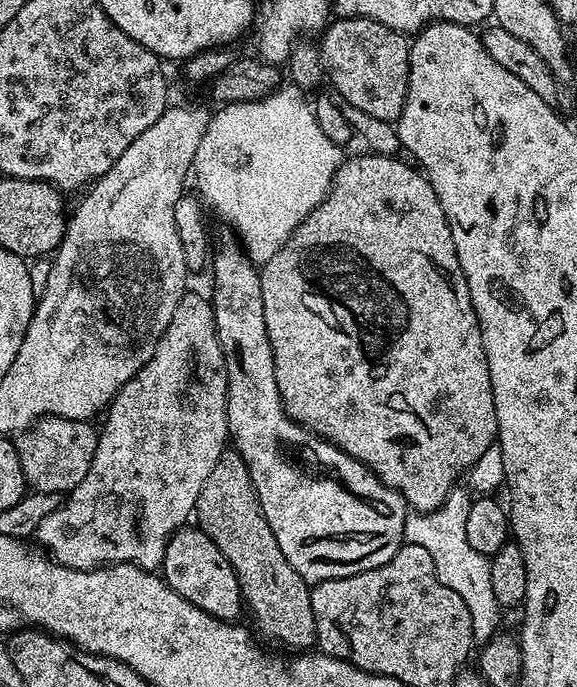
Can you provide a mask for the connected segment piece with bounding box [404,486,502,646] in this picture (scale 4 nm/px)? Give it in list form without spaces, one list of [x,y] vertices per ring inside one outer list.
[[[457,486],[448,491],[448,496],[438,506],[429,512],[413,511],[406,518],[404,539],[409,544],[423,546],[430,558],[434,558],[434,566],[438,578],[450,586],[466,602],[470,609],[470,622],[474,626],[474,638],[477,645],[484,645],[491,636],[501,631],[500,612],[502,606],[498,598],[494,598],[494,586],[490,579],[492,561],[489,557],[478,554],[470,542],[466,542],[466,514],[470,514],[474,496],[467,487]]]

